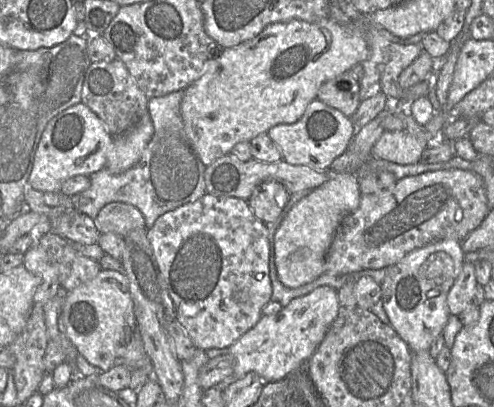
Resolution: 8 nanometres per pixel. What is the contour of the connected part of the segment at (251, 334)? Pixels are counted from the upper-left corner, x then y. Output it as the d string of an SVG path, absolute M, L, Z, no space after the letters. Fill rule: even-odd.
M321 286L292 299L276 314L262 315L253 328L228 348L235 359L233 375L240 379L248 372L255 372L264 382L276 382L304 368L337 317L338 311L337 290Z

